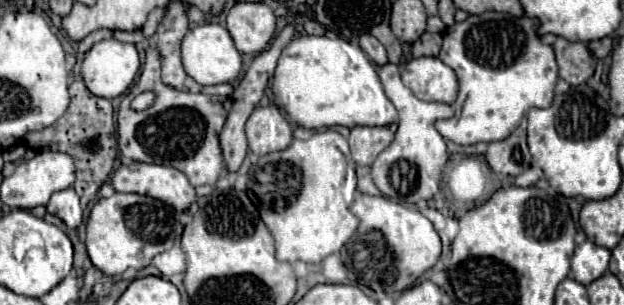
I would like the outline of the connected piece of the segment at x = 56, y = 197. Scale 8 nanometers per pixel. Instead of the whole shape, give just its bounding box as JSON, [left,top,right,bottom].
[47,187,83,229]

